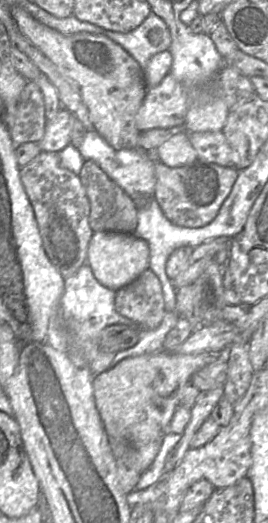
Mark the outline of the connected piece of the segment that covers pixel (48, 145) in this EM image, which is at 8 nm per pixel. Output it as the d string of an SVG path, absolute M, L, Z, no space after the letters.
M61 108L52 120L46 121L43 137L38 142L41 151L60 152L68 146L75 119L70 111Z

